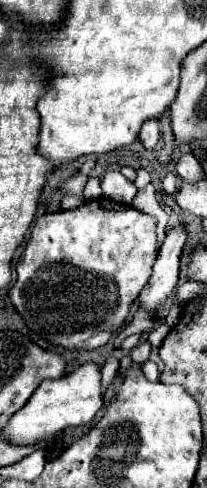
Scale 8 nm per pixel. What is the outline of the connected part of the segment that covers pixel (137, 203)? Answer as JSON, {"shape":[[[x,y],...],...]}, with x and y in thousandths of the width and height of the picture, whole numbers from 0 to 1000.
{"shape":[[[715,377],[705,385],[686,385],[667,398],[657,398],[657,406],[647,406],[647,414],[638,414],[638,422],[647,426],[667,426],[676,434],[705,434],[705,439],[734,439],[754,451],[763,451],[763,510],[773,508],[792,484],[792,475],[802,475],[802,459],[812,459],[812,443],[802,443],[802,434],[783,430],[783,422],[763,418],[763,410],[754,410],[754,389],[744,389],[744,381],[734,377]]]}

